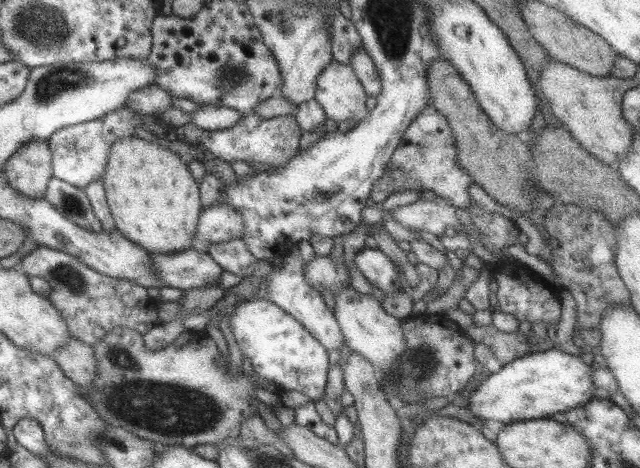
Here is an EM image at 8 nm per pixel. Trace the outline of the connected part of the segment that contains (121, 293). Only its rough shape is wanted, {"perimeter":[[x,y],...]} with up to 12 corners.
{"perimeter":[[39,245],[17,268],[49,283],[71,336],[92,346],[112,328],[142,335],[158,302]]}

